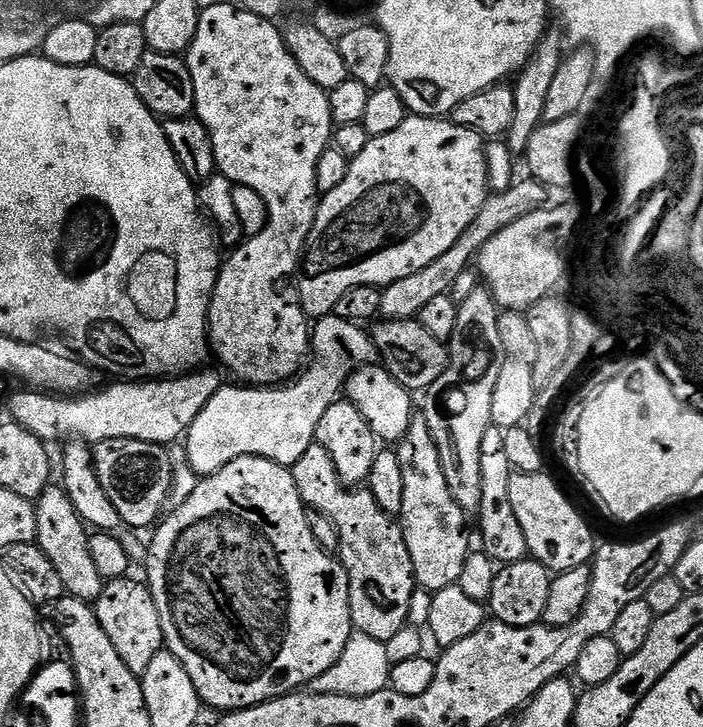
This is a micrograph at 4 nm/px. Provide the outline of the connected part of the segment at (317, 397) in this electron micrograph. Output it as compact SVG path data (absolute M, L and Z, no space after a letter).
M344 326L341 329L340 340L328 340L326 329L313 327L310 332L310 359L306 367L299 376L285 383L275 386L236 386L240 388L221 386L218 394L210 398L202 414L194 418L186 433L188 464L197 477L218 474L222 466L243 456L257 456L275 464L291 466L298 462L298 458L302 458L302 454L306 454L306 450L310 450L310 446L316 443L316 431L318 422L322 422L322 414L326 414L331 404L341 399L348 379L358 369L373 363L378 356L375 339L369 333L367 336L363 327Z

